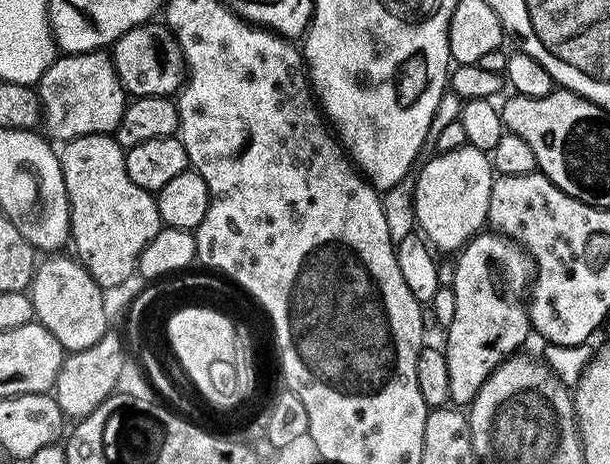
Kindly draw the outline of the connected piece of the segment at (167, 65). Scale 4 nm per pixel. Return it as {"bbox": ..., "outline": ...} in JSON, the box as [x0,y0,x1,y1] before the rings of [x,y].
{"bbox":[112,23,186,98],"outline":[[[147,23],[140,27],[132,27],[112,46],[114,70],[120,79],[123,89],[131,98],[135,97],[169,97],[173,98],[181,90],[186,79],[186,60],[182,57],[182,49],[162,23]]]}

